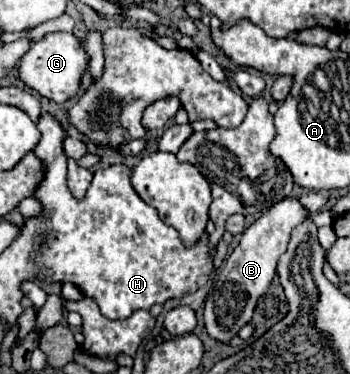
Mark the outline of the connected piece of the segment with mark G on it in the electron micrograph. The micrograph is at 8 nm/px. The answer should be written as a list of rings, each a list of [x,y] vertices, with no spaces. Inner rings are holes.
[[[54,32],[38,40],[30,48],[30,52],[20,60],[20,78],[26,86],[36,90],[38,94],[62,104],[78,94],[86,66],[88,66],[88,58],[82,42],[72,32]]]

